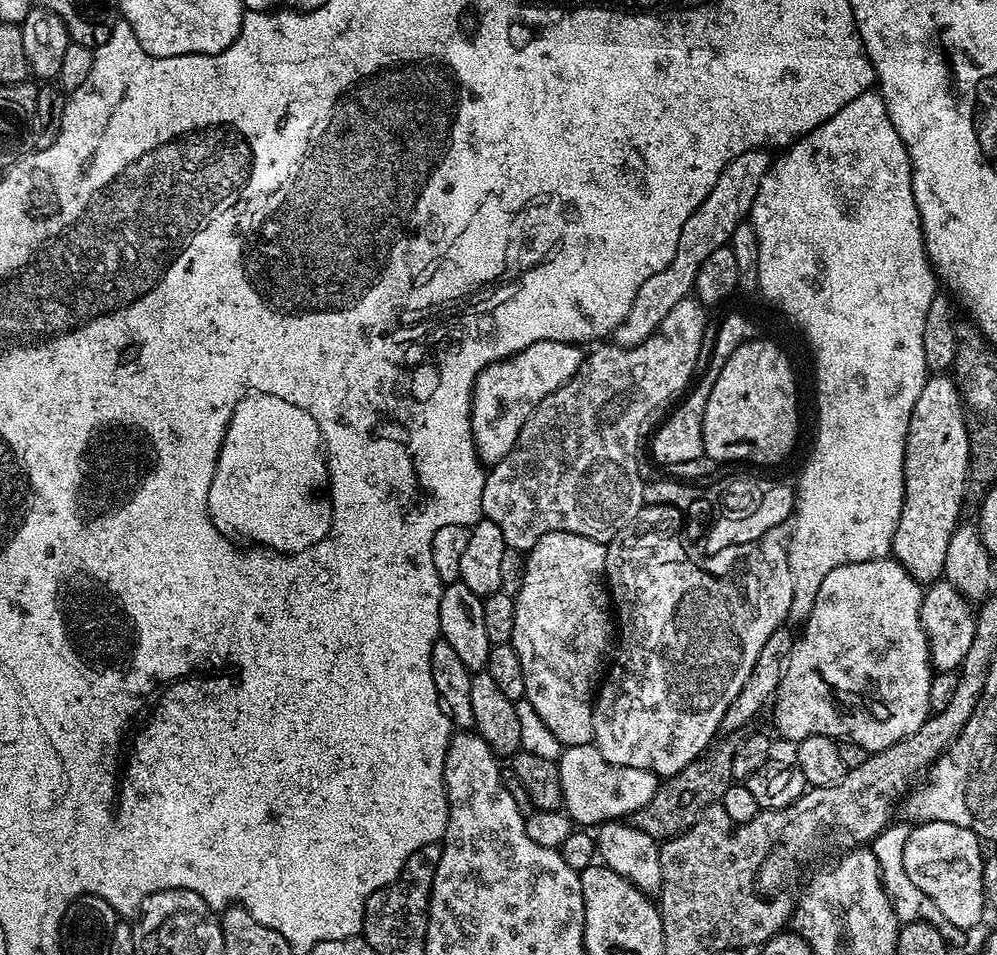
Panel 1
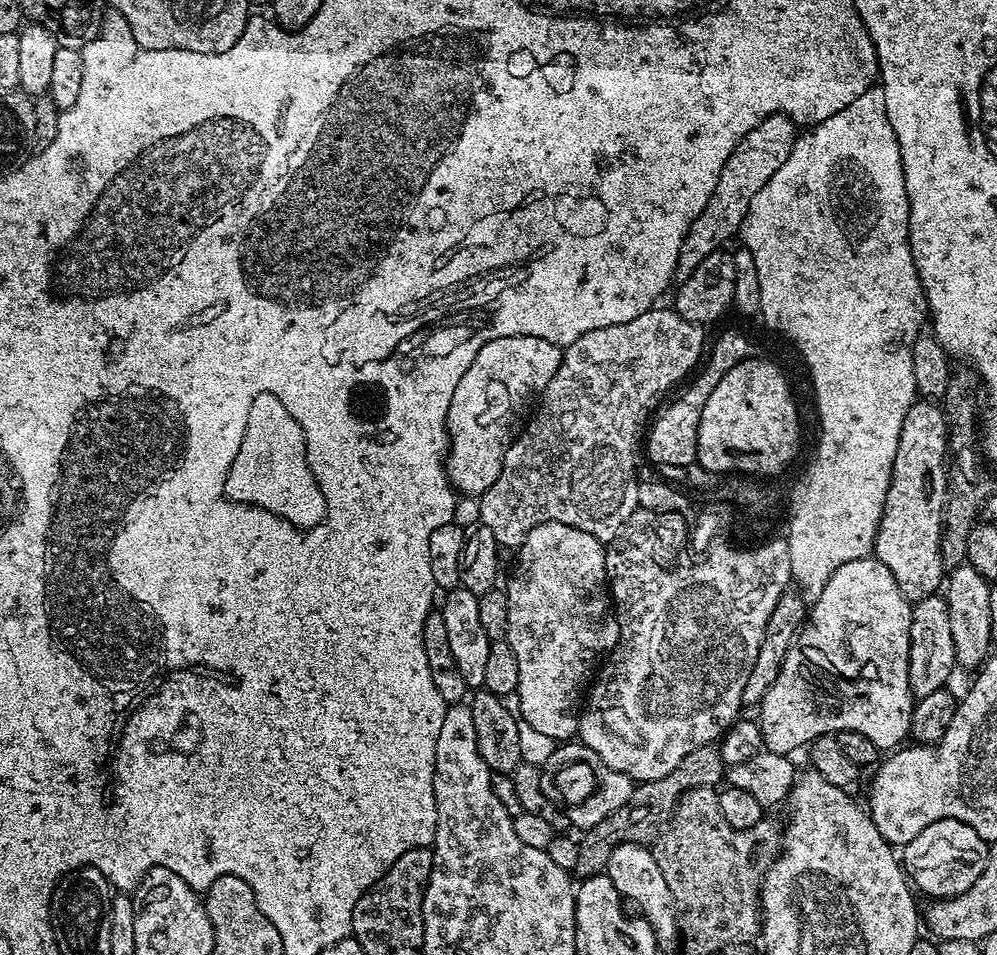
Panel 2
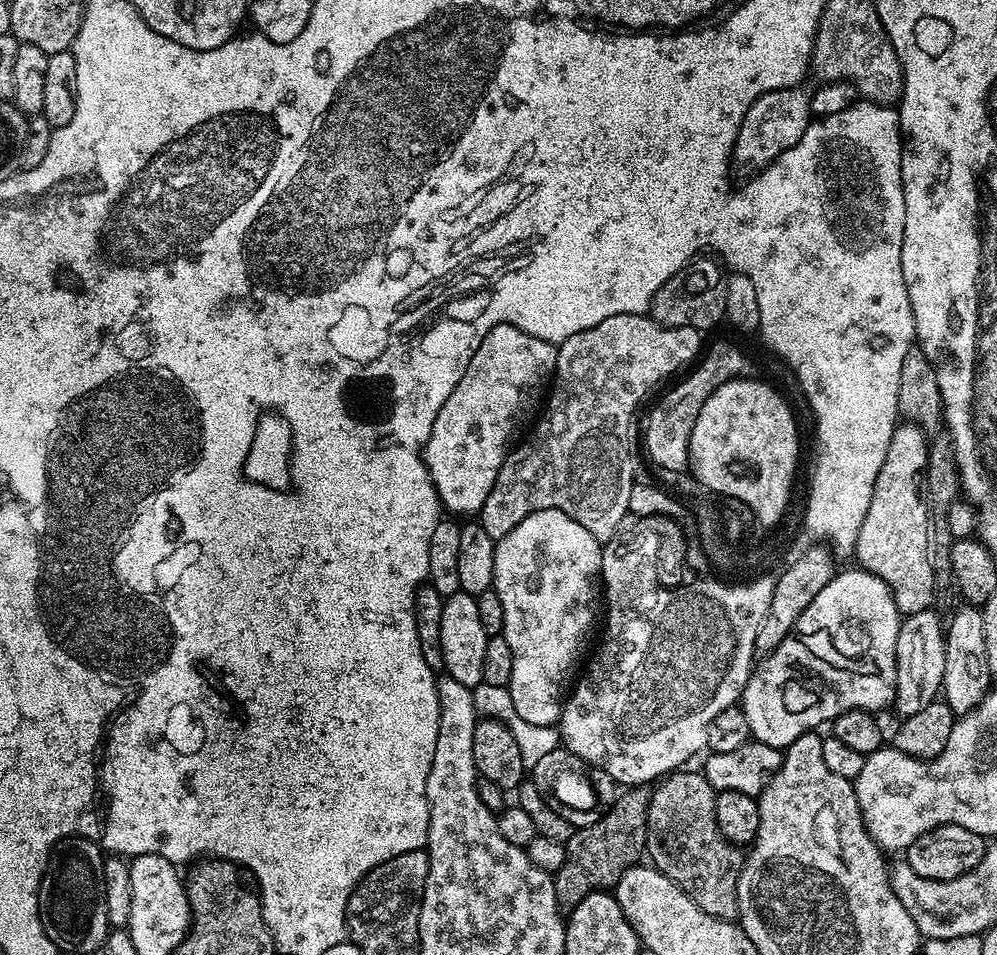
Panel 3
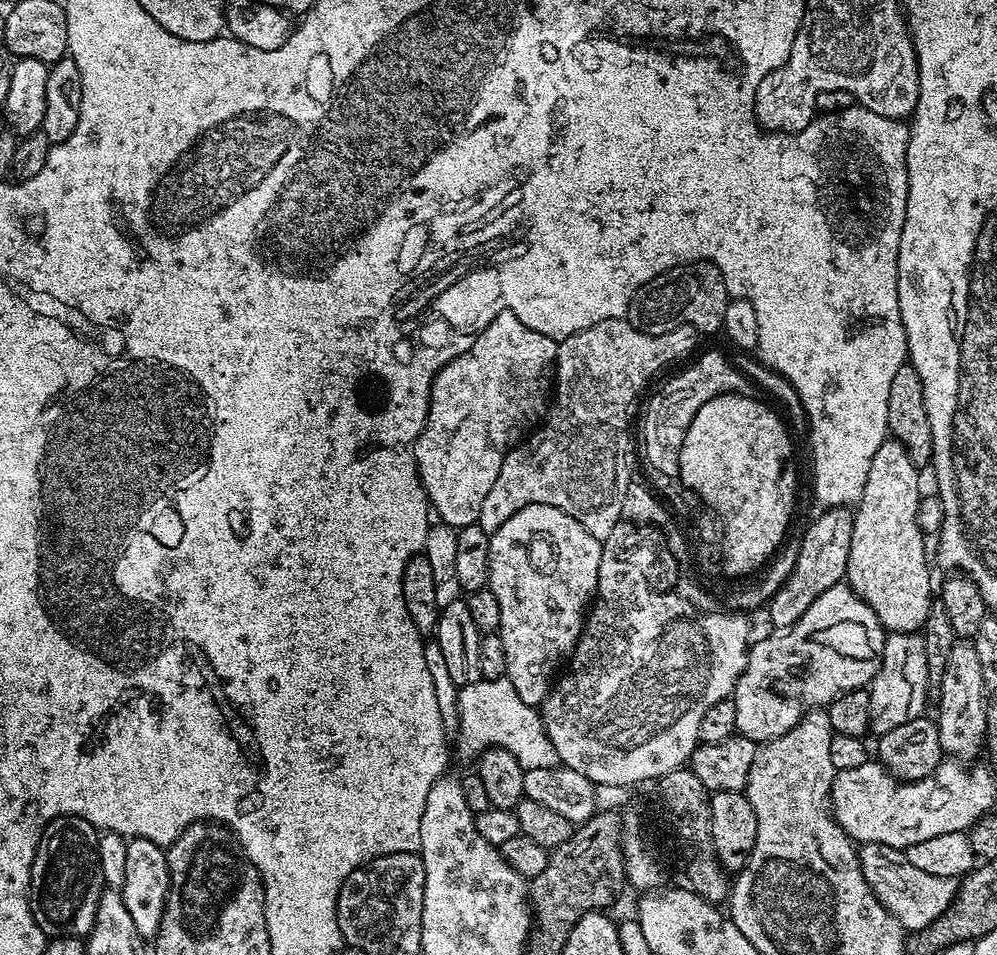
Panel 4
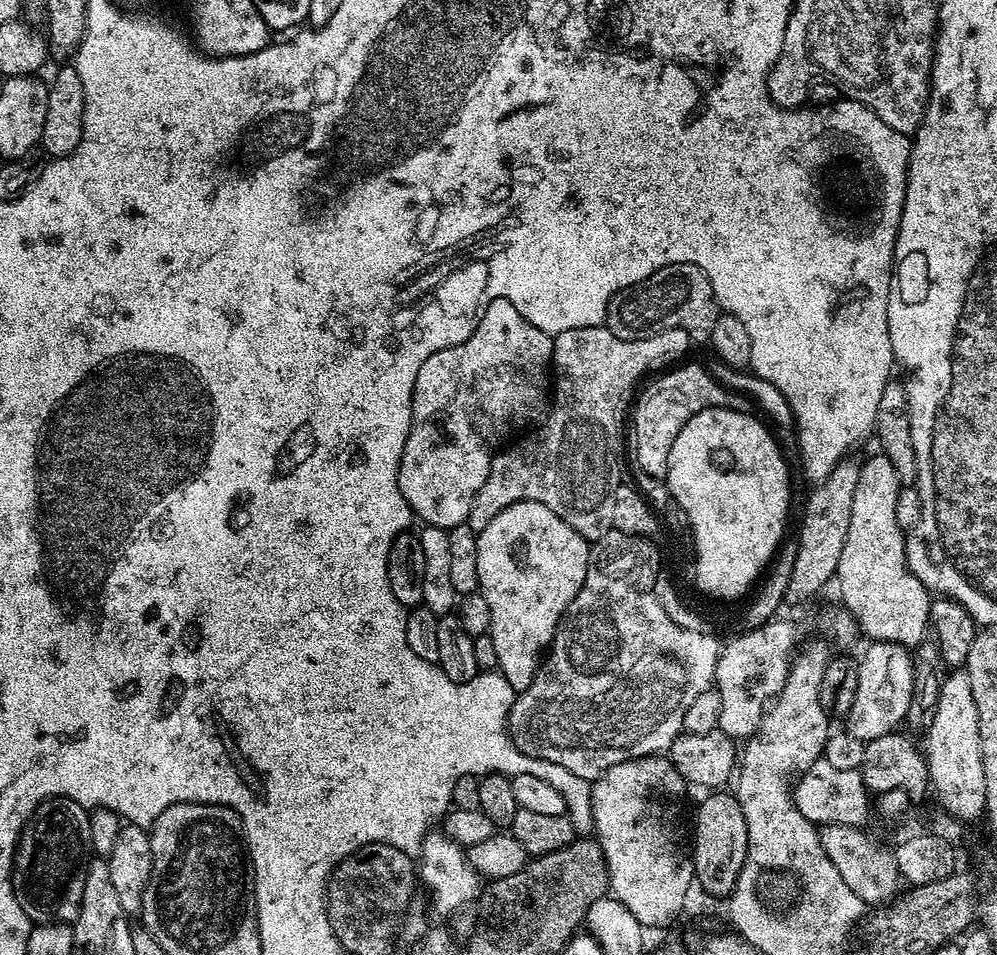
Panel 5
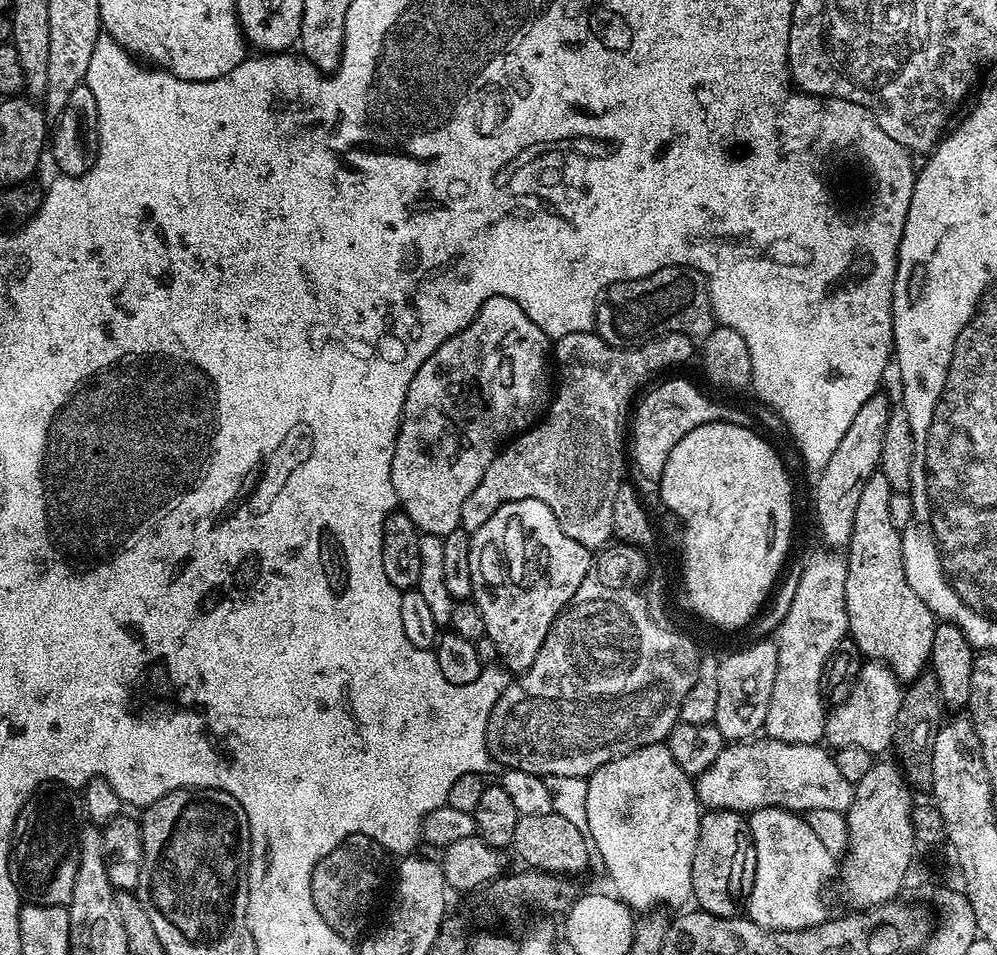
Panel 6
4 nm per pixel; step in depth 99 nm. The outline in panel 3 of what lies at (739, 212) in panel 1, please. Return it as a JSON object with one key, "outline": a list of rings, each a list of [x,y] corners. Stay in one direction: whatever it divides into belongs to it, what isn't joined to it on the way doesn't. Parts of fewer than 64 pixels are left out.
{"outline":[[[803,87],[783,88],[759,96],[746,110],[736,139],[732,148],[732,158],[735,167],[752,168],[759,170],[767,167],[778,159],[783,152],[790,150],[802,138],[810,123],[810,96],[803,92]]]}

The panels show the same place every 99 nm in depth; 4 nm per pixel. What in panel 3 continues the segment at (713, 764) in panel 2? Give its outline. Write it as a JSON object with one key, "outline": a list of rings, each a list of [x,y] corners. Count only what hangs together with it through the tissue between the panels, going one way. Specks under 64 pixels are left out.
{"outline":[[[632,786],[621,791],[616,801],[590,826],[573,831],[565,844],[566,862],[554,874],[556,897],[561,909],[571,910],[595,892],[615,889],[618,878],[645,855],[648,842],[649,789]]]}

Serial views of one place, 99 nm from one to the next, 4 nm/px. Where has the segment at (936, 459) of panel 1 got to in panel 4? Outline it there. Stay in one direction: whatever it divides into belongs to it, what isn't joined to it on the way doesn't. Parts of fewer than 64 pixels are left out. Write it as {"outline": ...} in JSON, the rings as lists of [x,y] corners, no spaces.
{"outline":[[[891,438],[884,440],[874,454],[874,462],[870,462],[870,474],[866,474],[866,486],[862,486],[862,494],[852,517],[846,583],[867,602],[870,610],[874,610],[878,622],[888,632],[919,633],[934,599],[934,580],[932,584],[932,576],[928,573],[930,556],[924,553],[924,532],[920,529],[920,476],[921,469],[910,462],[906,446]]]}

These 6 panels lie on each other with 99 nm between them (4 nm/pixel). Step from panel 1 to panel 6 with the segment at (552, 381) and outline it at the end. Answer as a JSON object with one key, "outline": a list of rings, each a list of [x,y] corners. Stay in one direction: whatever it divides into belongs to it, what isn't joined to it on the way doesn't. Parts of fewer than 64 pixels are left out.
{"outline":[[[495,296],[458,334],[452,336],[422,366],[406,390],[404,412],[396,432],[392,481],[397,505],[421,533],[444,537],[460,527],[462,505],[482,482],[486,466],[497,452],[521,432],[528,431],[547,413],[550,403],[550,338],[511,296]]]}

